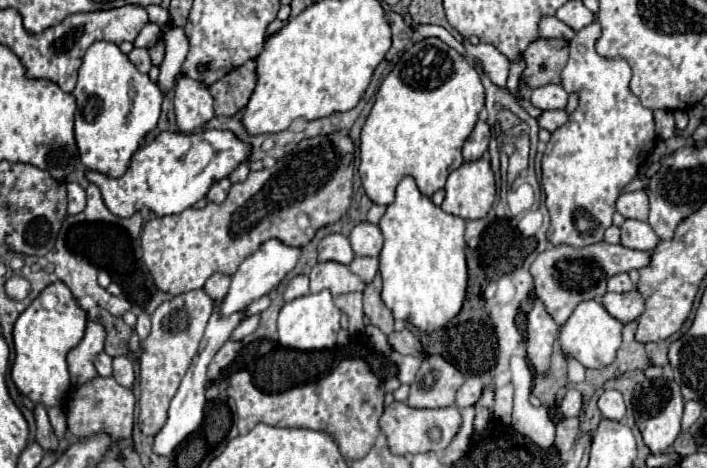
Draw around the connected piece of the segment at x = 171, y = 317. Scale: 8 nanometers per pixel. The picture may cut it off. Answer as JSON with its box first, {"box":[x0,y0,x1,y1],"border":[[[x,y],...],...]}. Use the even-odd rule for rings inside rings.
{"box":[137,289,213,435],"border":[[[193,289],[169,301],[163,301],[151,315],[151,333],[141,343],[143,351],[139,359],[141,397],[139,397],[137,423],[145,435],[157,435],[157,431],[161,429],[161,423],[165,423],[165,411],[169,407],[169,401],[177,393],[181,379],[185,377],[193,357],[197,355],[199,341],[205,331],[211,309],[213,309],[213,299],[205,293],[205,289]]]}

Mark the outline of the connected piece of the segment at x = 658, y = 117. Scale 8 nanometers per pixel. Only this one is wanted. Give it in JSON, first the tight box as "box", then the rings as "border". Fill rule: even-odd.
{"box":[655,111,675,141],"border":[[[655,111],[655,131],[663,141],[675,135],[675,117],[671,111]]]}

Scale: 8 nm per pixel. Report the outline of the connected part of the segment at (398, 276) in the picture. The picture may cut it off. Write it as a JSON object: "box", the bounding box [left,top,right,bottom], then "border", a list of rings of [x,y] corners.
{"box":[379,175,467,331],"border":[[[411,175],[403,177],[397,185],[395,201],[387,205],[385,215],[379,221],[379,229],[383,231],[383,249],[379,253],[379,274],[382,281],[381,298],[385,305],[393,311],[395,319],[409,321],[421,331],[437,331],[447,321],[451,321],[465,299],[467,289],[467,265],[465,265],[465,221],[457,215],[445,213],[437,207],[427,195],[417,189],[417,183]]]}

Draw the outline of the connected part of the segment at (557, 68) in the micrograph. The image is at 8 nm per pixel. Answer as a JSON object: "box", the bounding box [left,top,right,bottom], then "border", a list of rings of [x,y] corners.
{"box":[521,39,569,89],"border":[[[537,39],[537,43],[531,43],[525,49],[523,59],[527,67],[521,81],[529,89],[561,83],[561,71],[569,59],[569,43],[565,39]]]}

